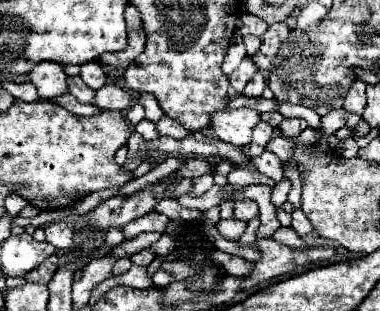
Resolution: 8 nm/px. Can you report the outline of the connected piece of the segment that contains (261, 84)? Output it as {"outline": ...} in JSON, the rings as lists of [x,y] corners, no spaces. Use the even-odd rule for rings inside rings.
{"outline":[[[255,72],[255,76],[247,82],[247,86],[245,86],[243,94],[245,94],[245,96],[249,96],[249,98],[259,98],[265,86],[267,86],[267,82],[265,82],[263,74],[261,74],[261,72]]]}

